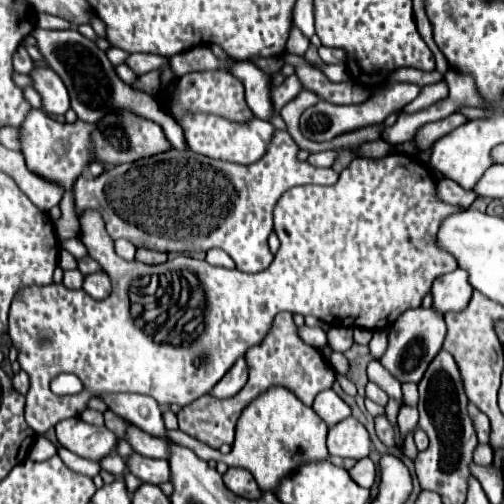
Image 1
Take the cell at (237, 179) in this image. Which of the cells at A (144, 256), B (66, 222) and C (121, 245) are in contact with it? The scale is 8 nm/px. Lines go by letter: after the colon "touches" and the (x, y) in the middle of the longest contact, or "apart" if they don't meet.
A: touches (154, 250)
B: touches (73, 204)
C: touches (127, 240)

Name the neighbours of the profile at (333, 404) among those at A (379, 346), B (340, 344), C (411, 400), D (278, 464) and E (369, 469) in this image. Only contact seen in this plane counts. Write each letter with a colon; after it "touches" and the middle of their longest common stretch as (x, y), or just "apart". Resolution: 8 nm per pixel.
A: apart
B: apart
C: apart
D: touches (319, 417)
E: apart

